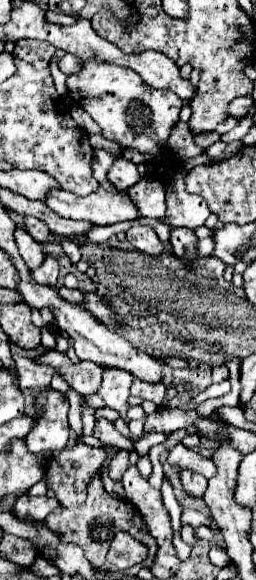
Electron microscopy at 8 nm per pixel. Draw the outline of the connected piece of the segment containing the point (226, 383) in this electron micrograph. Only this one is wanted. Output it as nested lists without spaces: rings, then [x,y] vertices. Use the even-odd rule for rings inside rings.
[[[229,379],[223,380],[219,383],[213,383],[206,390],[198,394],[195,398],[192,399],[194,405],[199,405],[203,401],[210,398],[217,398],[227,394],[231,389],[231,384]]]

